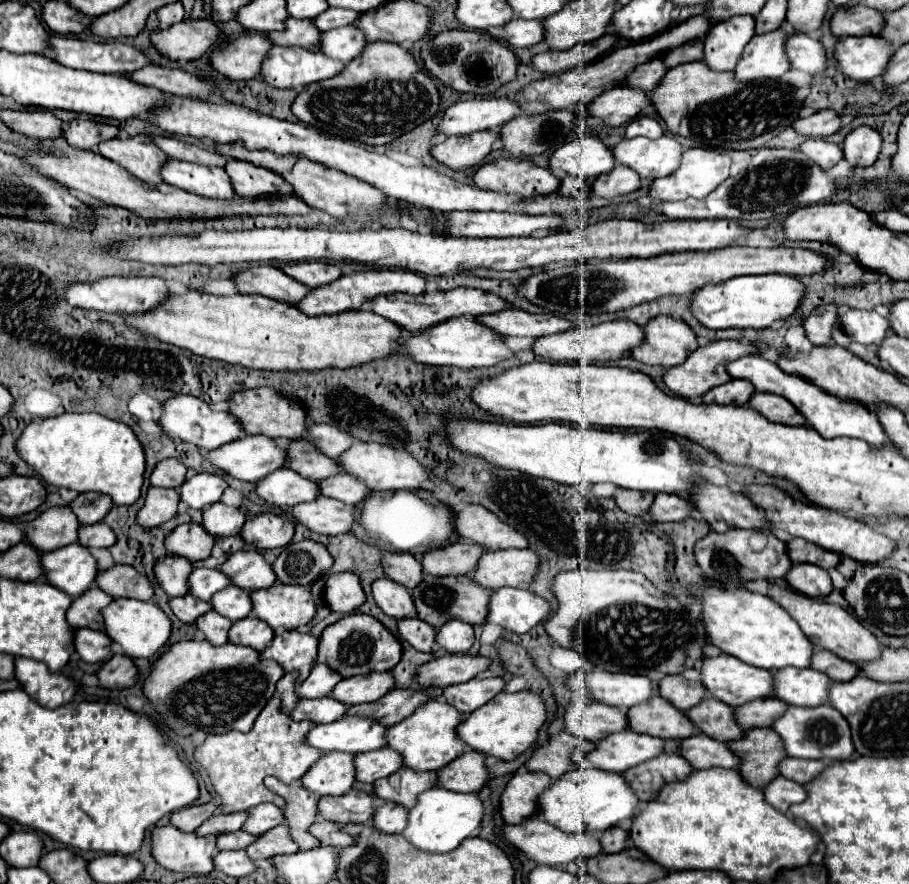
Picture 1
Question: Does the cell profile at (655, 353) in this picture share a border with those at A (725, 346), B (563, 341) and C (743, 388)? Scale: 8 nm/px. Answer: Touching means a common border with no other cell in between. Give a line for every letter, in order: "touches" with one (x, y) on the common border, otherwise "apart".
A: touches (685, 360)
B: touches (637, 344)
C: apart

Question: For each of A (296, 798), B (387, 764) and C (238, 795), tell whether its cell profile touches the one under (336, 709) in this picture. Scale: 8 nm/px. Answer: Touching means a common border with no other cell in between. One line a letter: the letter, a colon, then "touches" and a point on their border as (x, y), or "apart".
A: apart
B: apart
C: touches (302, 719)

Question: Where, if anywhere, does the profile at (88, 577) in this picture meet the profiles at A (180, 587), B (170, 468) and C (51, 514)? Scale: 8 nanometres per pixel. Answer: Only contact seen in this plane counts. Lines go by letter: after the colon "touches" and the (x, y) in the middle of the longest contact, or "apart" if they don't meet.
A: apart
B: apart
C: touches (60, 547)

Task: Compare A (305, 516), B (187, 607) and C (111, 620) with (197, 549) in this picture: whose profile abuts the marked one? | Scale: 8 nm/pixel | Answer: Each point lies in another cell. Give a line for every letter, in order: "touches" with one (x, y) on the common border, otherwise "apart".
A: apart
B: apart
C: apart

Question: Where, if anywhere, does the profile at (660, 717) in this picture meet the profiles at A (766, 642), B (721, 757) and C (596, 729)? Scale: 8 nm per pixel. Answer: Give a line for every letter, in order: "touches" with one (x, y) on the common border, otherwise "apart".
A: apart
B: touches (688, 737)
C: touches (628, 719)

